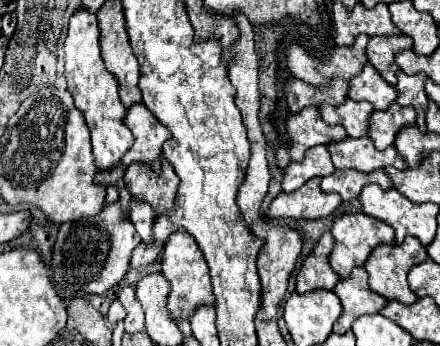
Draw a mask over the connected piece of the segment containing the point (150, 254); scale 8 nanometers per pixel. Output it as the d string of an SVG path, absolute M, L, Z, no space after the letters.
M140 243L132 251L130 267L132 269L144 269L144 267L148 267L150 263L154 263L158 259L160 251L162 251L162 247L158 243Z

